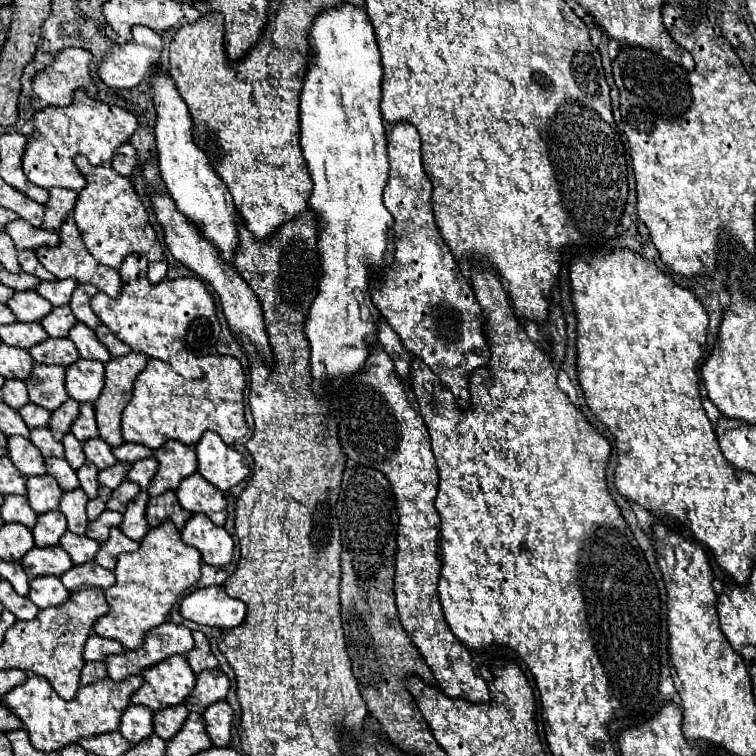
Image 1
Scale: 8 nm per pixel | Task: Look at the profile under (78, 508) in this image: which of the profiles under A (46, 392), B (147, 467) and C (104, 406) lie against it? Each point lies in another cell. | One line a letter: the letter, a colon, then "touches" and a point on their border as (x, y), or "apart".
A: apart
B: apart
C: apart

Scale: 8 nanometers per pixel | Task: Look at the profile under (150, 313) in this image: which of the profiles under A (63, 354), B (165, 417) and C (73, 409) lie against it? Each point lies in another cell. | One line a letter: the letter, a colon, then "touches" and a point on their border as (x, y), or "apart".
A: apart
B: touches (197, 367)
C: apart

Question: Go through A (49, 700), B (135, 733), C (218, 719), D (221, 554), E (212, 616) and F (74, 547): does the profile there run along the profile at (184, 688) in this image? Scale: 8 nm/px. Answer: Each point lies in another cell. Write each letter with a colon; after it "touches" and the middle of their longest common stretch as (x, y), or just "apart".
A: touches (138, 687)
B: touches (143, 705)
C: apart
D: apart
E: apart
F: apart

